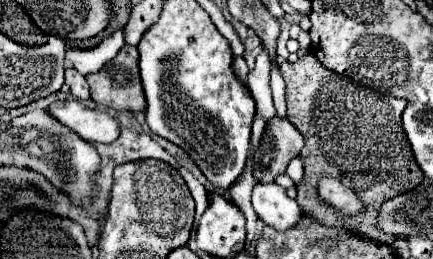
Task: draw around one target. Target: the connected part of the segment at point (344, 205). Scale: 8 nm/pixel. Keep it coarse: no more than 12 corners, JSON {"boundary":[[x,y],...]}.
{"boundary":[[335,178],[319,180],[319,196],[343,214],[361,210],[357,196]]}

